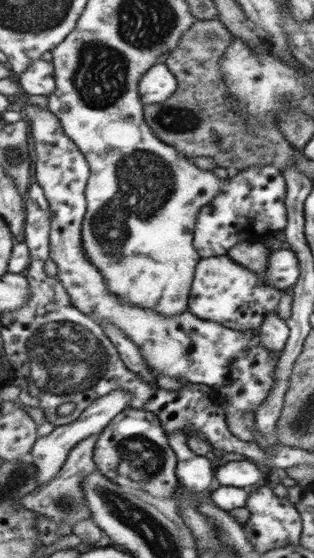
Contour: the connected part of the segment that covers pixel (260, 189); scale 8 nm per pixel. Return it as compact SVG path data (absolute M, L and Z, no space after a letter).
M274 166L232 171L230 178L222 180L220 193L204 205L196 217L193 245L200 258L226 255L240 242L261 243L262 238L279 235L288 220L286 193L283 172Z

